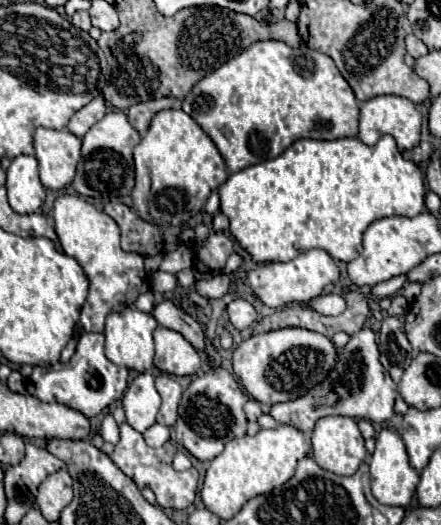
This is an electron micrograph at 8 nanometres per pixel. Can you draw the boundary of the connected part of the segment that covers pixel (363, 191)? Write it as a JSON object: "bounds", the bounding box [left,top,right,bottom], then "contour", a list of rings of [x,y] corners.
{"bounds":[219,136,425,262],"contour":[[[381,136],[375,146],[367,146],[359,138],[337,138],[337,140],[303,138],[303,140],[293,142],[275,160],[265,160],[265,162],[259,162],[255,166],[247,166],[247,168],[231,174],[227,178],[227,182],[219,186],[219,196],[221,196],[221,212],[225,216],[229,216],[229,220],[231,220],[231,228],[229,230],[233,232],[237,242],[253,256],[255,262],[287,262],[287,260],[293,260],[293,258],[297,258],[299,254],[303,254],[303,252],[307,252],[311,248],[325,250],[333,260],[351,262],[361,254],[361,236],[363,236],[365,228],[373,220],[379,220],[379,218],[385,218],[385,216],[407,216],[407,218],[413,218],[423,210],[423,206],[425,206],[425,184],[423,184],[423,176],[421,176],[421,170],[417,168],[417,164],[411,162],[411,160],[405,160],[401,156],[393,136]]]}

